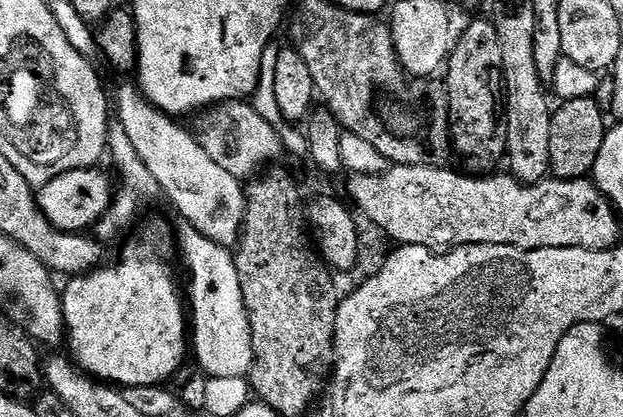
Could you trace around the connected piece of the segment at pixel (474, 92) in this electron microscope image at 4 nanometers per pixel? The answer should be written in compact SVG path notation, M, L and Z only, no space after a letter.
M492 19L471 21L465 33L456 37L443 72L443 83L449 99L452 151L465 159L464 167L470 173L492 173L496 169L493 167L505 160L507 146L503 53Z

